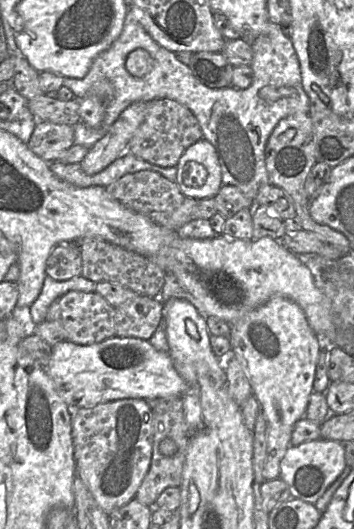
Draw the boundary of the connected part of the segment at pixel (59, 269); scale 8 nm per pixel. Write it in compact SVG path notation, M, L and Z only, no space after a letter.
M61 242L53 247L47 261L46 274L56 281L81 275L81 251L76 242Z

